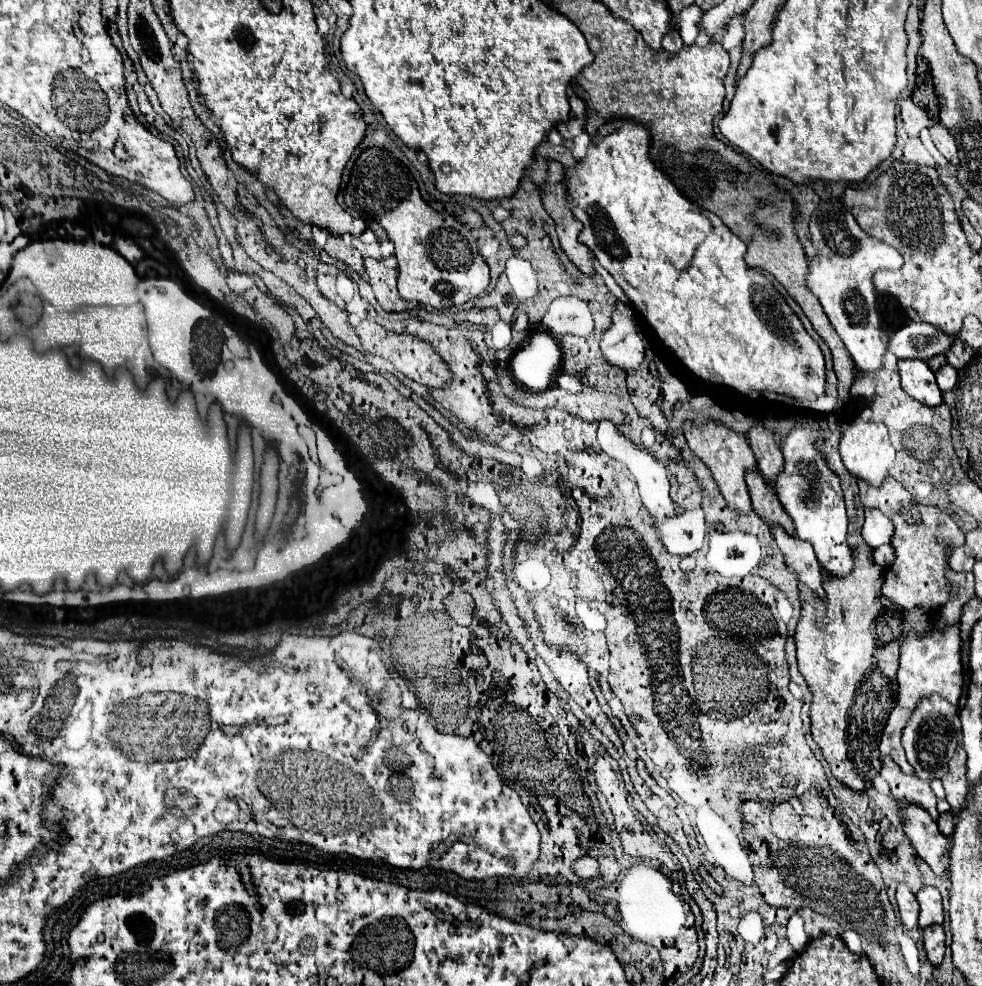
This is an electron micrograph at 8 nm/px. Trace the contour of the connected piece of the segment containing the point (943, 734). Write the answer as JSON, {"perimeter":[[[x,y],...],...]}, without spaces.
{"perimeter":[[[928,696],[918,702],[902,730],[902,748],[906,750],[906,758],[918,778],[930,782],[934,778],[942,778],[948,772],[948,762],[958,748],[960,732],[962,726],[958,718],[958,706],[946,704],[946,700],[940,696]]]}

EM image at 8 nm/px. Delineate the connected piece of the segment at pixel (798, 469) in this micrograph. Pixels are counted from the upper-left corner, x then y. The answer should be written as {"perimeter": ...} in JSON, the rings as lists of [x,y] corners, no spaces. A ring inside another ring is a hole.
{"perimeter":[[[794,428],[782,444],[784,472],[778,476],[776,496],[796,526],[800,540],[814,546],[816,558],[828,576],[848,576],[854,570],[852,552],[846,542],[846,510],[840,490],[840,478],[828,468],[826,456],[818,450],[822,432],[812,428]]]}

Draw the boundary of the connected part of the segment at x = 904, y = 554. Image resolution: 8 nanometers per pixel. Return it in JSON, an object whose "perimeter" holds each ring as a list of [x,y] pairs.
{"perimeter":[[[886,478],[882,488],[870,488],[860,484],[860,500],[864,508],[878,508],[894,524],[890,546],[894,550],[894,562],[884,570],[882,596],[894,602],[900,610],[924,608],[926,612],[938,612],[942,604],[950,600],[952,584],[946,578],[948,550],[964,544],[964,534],[956,522],[934,506],[916,504],[910,500],[910,492],[904,490],[894,478]]]}

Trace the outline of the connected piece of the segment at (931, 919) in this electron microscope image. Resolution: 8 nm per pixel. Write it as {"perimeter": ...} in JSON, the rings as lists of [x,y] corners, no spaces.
{"perimeter":[[[934,886],[920,888],[916,898],[918,898],[918,904],[920,904],[920,920],[918,920],[920,928],[928,928],[932,924],[942,924],[944,922],[942,898],[940,898],[938,888],[934,888]]]}

